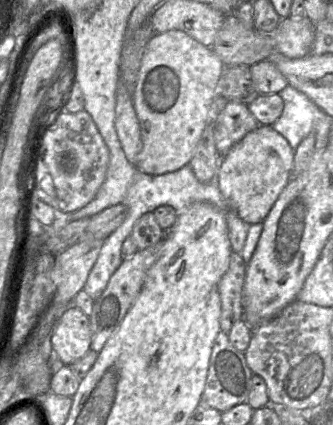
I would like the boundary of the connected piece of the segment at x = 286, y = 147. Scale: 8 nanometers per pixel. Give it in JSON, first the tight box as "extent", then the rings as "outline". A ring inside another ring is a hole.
{"extent":[220,125,294,225],"outline":[[[260,125],[236,143],[220,160],[220,192],[238,216],[253,225],[263,222],[292,176],[294,149],[272,126]]]}

